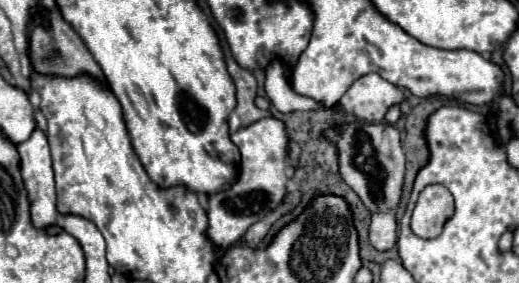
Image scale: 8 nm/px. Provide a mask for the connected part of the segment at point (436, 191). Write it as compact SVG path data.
M431 184L419 194L411 218L411 230L419 238L437 238L453 212L455 202L451 198L451 192L441 184Z

